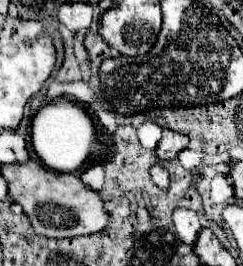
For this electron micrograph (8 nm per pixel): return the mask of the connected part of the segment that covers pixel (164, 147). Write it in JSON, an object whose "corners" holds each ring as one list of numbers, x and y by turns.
{"corners":[[169,128,163,130,163,138,155,148,155,154,159,160,173,160,181,150,185,150,189,144,189,138,185,134,173,132]]}

